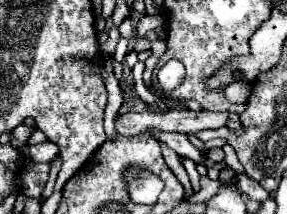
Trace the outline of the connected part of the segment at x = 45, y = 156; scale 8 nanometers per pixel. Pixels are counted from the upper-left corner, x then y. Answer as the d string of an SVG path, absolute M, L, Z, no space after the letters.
M45 141L45 143L39 143L39 145L31 145L29 153L33 155L35 163L51 163L55 159L55 155L59 153L59 149L57 149L55 143Z

